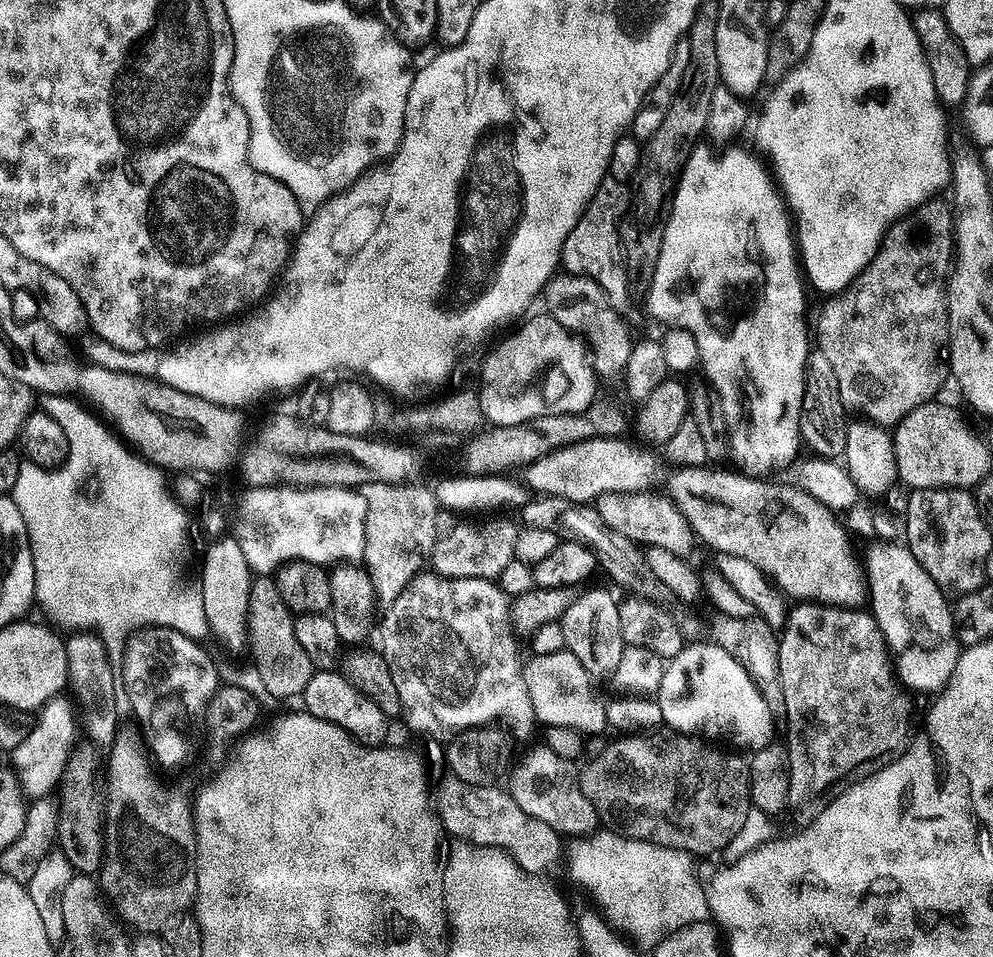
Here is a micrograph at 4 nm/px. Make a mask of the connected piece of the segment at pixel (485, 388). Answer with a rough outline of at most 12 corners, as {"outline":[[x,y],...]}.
{"outline":[[529,315],[489,350],[489,425],[585,412],[598,377],[585,341]]}

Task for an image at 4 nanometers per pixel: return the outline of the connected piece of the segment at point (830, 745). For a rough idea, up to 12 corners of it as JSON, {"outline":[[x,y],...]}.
{"outline":[[793,603],[778,666],[803,826],[908,749],[871,611]]}

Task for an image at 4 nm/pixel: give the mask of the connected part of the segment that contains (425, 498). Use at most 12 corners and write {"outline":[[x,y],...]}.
{"outline":[[363,484],[363,567],[391,602],[435,546],[431,487]]}

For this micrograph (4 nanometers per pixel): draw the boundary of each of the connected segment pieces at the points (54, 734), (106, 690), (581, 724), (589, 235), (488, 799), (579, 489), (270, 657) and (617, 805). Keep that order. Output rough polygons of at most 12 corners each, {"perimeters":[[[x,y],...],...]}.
{"perimeters":[[[55,698],[38,712],[10,767],[29,801],[57,791],[78,716]],[[99,636],[67,637],[67,687],[87,739],[111,745],[118,672]],[[568,649],[522,665],[537,723],[607,729],[605,701]],[[605,178],[560,252],[627,313],[629,185]],[[448,774],[434,788],[443,831],[501,848],[543,873],[561,833],[503,787]],[[624,438],[560,448],[527,465],[535,493],[572,506],[641,492],[656,460]],[[272,576],[251,581],[246,647],[270,694],[303,697],[314,671]],[[628,734],[580,789],[609,832],[720,854],[753,806],[748,760]]]}

